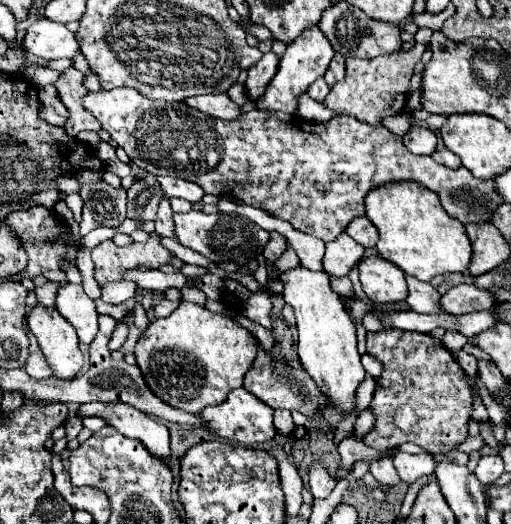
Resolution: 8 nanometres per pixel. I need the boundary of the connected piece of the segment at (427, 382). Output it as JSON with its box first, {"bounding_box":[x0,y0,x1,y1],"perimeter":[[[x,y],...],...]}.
{"bounding_box":[363,329,473,453],"perimeter":[[[387,329],[379,333],[367,333],[367,351],[383,363],[383,375],[377,379],[377,389],[371,401],[371,409],[377,415],[377,423],[363,439],[369,447],[377,451],[397,449],[399,445],[411,441],[423,447],[427,453],[447,453],[457,443],[467,439],[473,397],[467,383],[467,373],[461,369],[457,359],[445,345],[429,333]]]}

